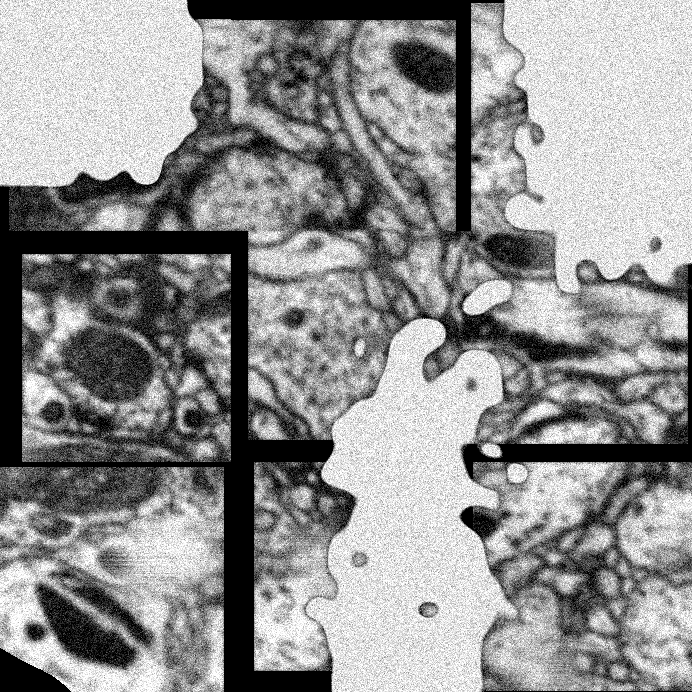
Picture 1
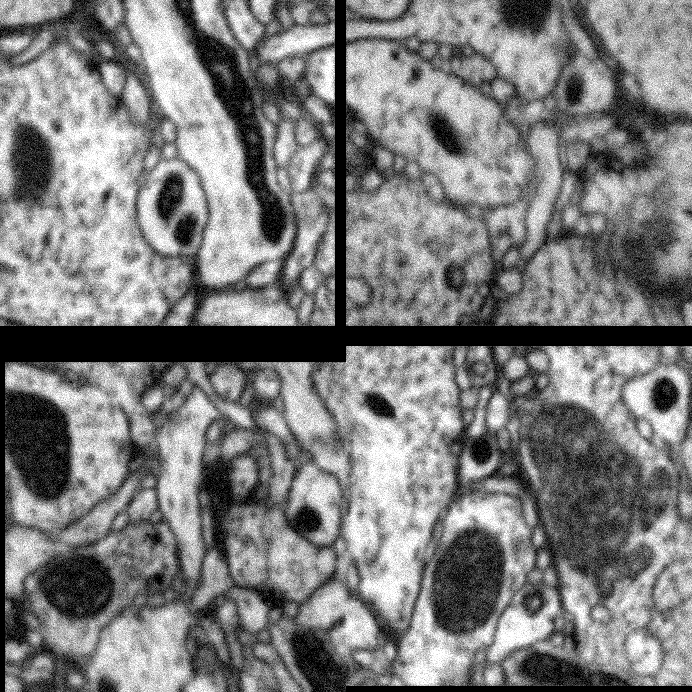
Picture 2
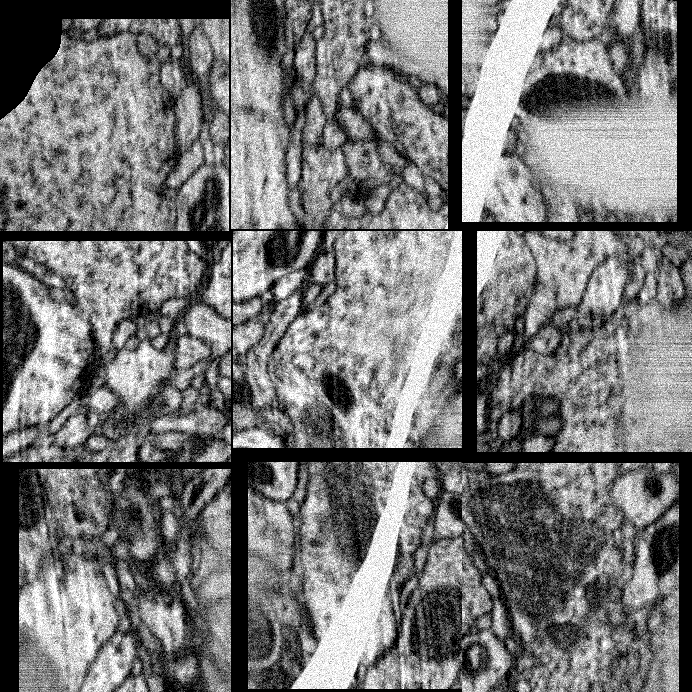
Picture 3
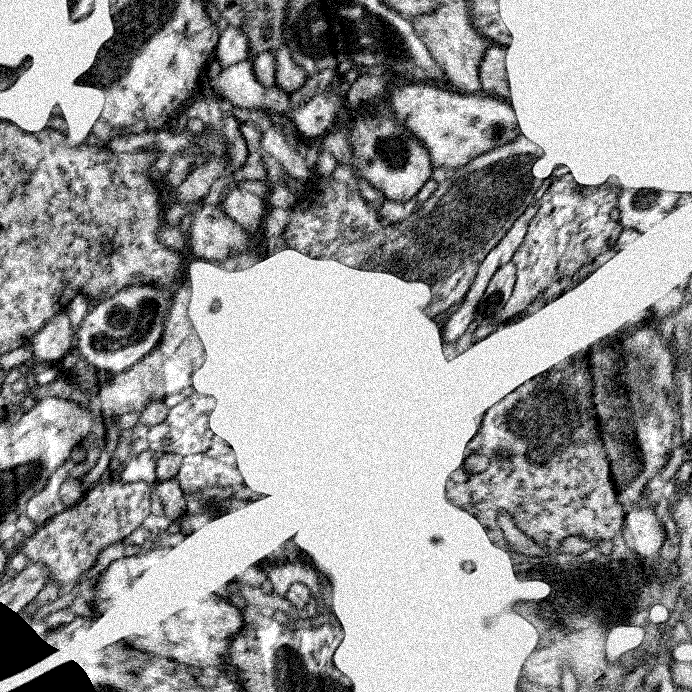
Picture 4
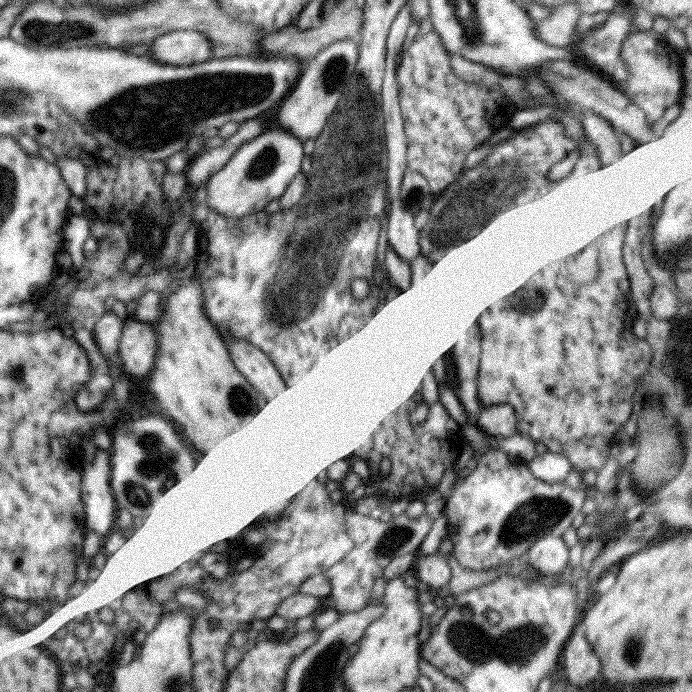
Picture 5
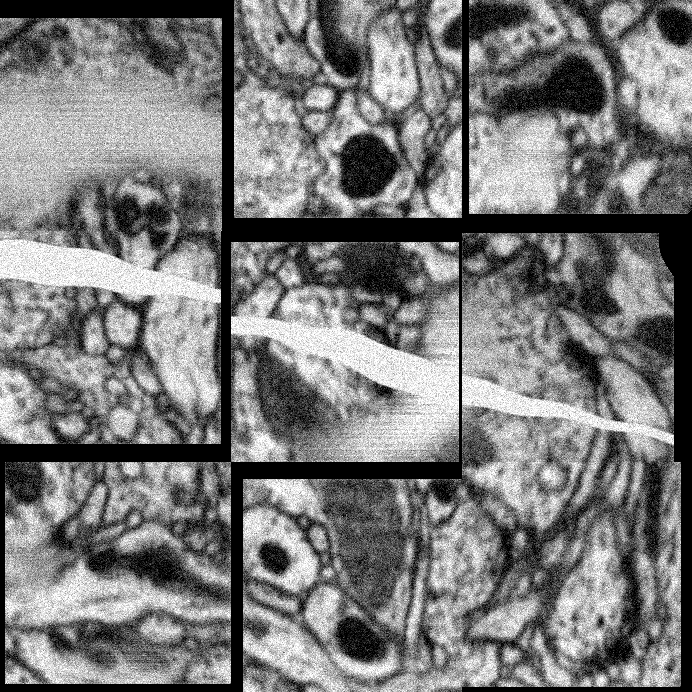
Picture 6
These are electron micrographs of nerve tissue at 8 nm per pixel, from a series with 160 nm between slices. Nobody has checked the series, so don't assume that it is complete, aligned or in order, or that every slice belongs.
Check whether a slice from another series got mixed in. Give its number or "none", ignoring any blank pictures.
none

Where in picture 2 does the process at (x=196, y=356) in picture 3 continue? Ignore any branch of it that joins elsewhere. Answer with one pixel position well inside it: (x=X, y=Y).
(x=229, y=381)

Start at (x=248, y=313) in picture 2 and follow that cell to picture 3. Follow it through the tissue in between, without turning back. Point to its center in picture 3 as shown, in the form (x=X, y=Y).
(x=221, y=334)

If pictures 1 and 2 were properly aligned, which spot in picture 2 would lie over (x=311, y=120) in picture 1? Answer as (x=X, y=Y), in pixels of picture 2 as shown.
(x=169, y=521)

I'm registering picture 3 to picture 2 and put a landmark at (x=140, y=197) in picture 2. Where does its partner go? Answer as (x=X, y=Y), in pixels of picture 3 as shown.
(x=183, y=200)

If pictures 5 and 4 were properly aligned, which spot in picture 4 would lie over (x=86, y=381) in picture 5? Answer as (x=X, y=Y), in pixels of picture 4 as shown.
(x=121, y=227)

